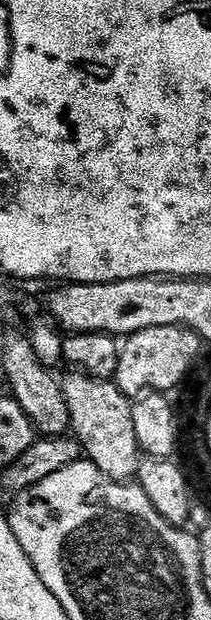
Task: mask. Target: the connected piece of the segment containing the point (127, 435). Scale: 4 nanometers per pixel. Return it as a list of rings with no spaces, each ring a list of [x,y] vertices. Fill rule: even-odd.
[[[69,372],[61,382],[71,411],[71,434],[80,443],[84,457],[103,472],[111,482],[132,483],[141,467],[141,445],[135,436],[133,402],[116,384],[107,378],[92,378],[89,374]]]

